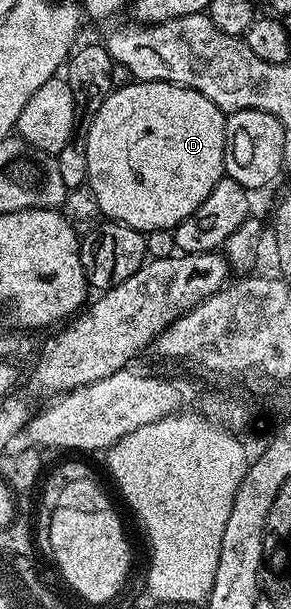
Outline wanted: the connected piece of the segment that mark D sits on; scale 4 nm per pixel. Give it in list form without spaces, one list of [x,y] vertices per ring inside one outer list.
[[[139,80],[129,81],[129,86],[113,89],[108,98],[98,108],[94,120],[86,127],[86,133],[83,135],[84,147],[86,148],[86,168],[88,169],[87,187],[92,190],[97,198],[98,208],[101,209],[103,217],[113,222],[121,222],[130,228],[141,232],[149,230],[170,230],[175,231],[186,216],[190,216],[214,192],[214,184],[218,184],[220,178],[225,177],[224,173],[224,145],[226,144],[226,128],[224,120],[225,111],[220,110],[202,92],[194,92],[185,86],[179,86],[173,82],[141,82]]]

